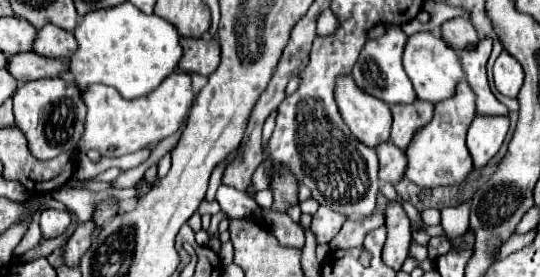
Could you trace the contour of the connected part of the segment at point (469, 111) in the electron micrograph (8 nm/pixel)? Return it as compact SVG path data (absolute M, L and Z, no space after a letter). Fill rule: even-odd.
M460 81L456 95L452 99L436 105L434 121L430 125L426 125L414 137L410 147L406 149L406 155L408 155L406 177L412 183L434 189L438 185L460 185L470 175L472 157L466 147L466 133L476 117L474 101L476 101L476 97L474 97L474 91L470 89L470 85L466 81Z

